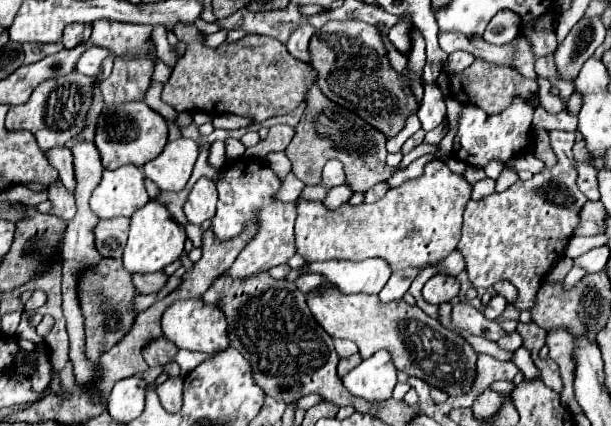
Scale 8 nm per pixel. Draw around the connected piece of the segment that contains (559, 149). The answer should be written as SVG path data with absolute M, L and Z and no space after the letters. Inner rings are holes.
M549 131L551 147L557 155L557 165L541 171L531 181L517 181L503 193L491 193L485 199L469 199L463 213L463 237L457 249L467 261L467 273L473 287L489 287L495 281L507 279L519 289L515 307L531 309L537 289L551 267L563 257L565 245L577 227L577 213L587 197L575 185L575 159L571 147L575 133Z

